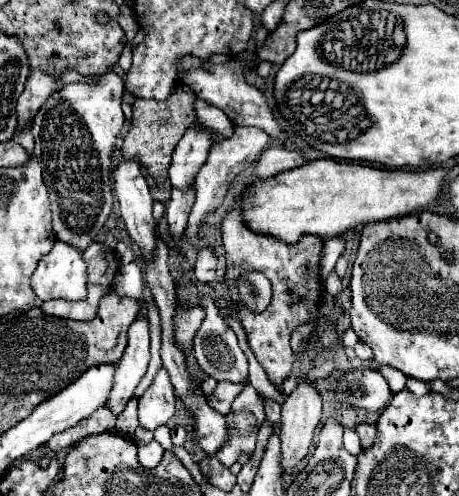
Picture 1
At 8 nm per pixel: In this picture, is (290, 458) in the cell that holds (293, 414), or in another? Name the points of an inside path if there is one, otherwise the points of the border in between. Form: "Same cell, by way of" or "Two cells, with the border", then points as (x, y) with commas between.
Same cell, by way of (286, 436)

